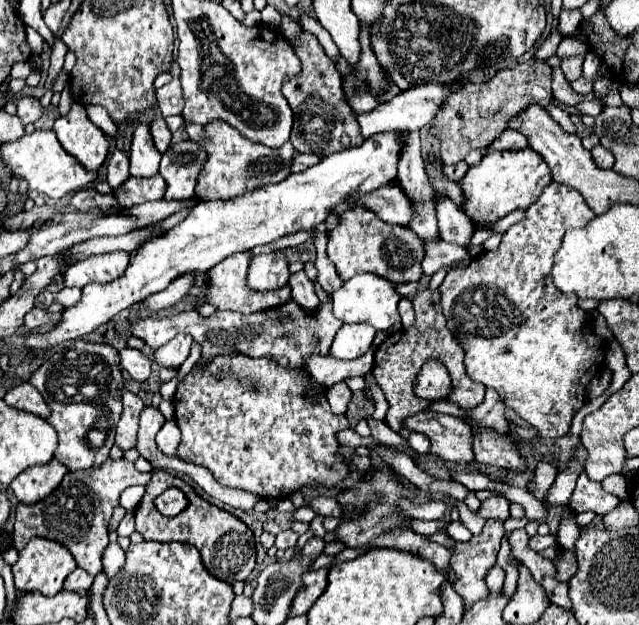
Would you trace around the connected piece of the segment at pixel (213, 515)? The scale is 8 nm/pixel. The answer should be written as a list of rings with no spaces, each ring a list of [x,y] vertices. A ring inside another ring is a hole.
[[[153,471],[151,481],[145,487],[145,495],[141,499],[141,503],[135,509],[135,529],[147,539],[147,541],[181,541],[181,543],[189,543],[195,545],[201,553],[201,559],[207,567],[207,571],[225,581],[225,583],[235,583],[235,581],[245,581],[249,577],[249,573],[255,567],[255,541],[253,541],[253,531],[235,515],[207,503],[203,497],[199,497],[195,493],[195,489],[191,485],[187,485],[185,481],[181,481],[179,477],[173,477],[169,471]],[[169,487],[177,487],[187,495],[187,507],[185,511],[181,511],[175,517],[165,517],[157,511],[155,507],[155,497],[161,495],[161,491],[169,489]]]

